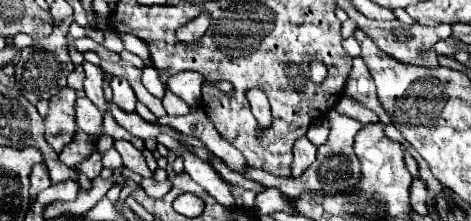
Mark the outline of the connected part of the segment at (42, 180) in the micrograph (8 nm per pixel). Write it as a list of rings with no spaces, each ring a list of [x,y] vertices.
[[[35,164],[31,174],[29,174],[29,180],[31,180],[31,200],[35,200],[35,196],[45,190],[47,186],[51,186],[51,178],[49,178],[49,170],[45,164]]]

